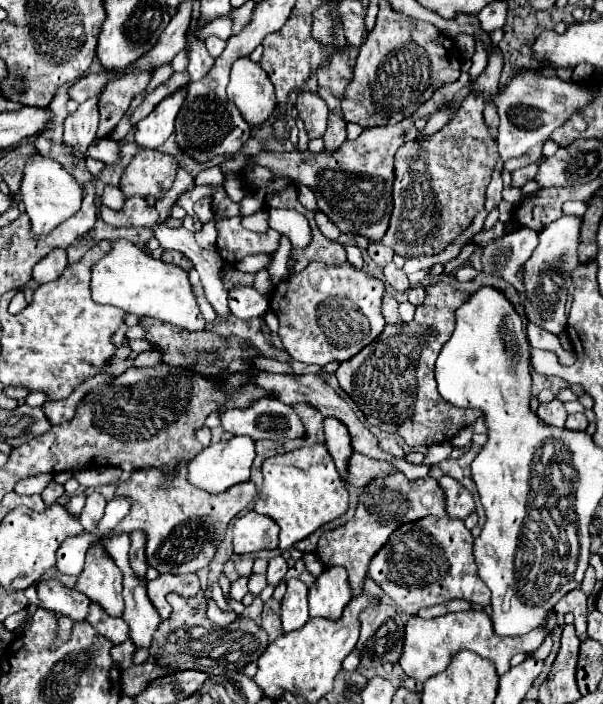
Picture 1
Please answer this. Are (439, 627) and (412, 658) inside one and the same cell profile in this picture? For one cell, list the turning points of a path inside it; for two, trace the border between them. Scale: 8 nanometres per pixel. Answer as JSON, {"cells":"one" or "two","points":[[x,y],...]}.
{"cells":"one","points":[[426,642]]}

